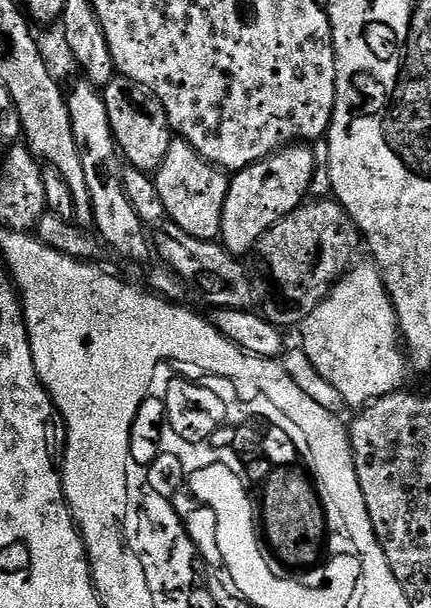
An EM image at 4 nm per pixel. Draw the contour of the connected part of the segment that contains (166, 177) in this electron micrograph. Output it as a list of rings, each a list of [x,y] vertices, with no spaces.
[[[173,138],[166,152],[166,161],[154,172],[158,197],[162,197],[165,216],[190,237],[219,240],[222,229],[222,209],[226,205],[229,176],[208,163],[188,142]]]

